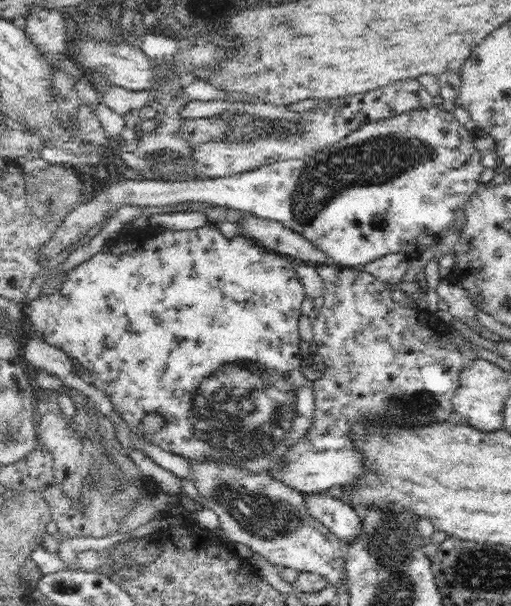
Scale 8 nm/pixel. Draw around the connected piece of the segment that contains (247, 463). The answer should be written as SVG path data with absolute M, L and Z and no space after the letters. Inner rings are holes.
M206 225L189 230L164 230L150 235L140 233L138 237L130 237L130 241L118 241L118 245L108 244L100 250L100 253L94 253L92 259L86 260L86 263L82 262L82 265L79 264L71 271L70 277L63 283L61 292L53 293L53 296L47 298L36 298L25 307L25 313L29 315L34 333L44 338L50 345L64 350L78 365L80 371L89 371L94 377L94 385L107 393L115 409L126 422L138 434L152 441L152 444L185 457L207 455L235 463L250 471L266 472L266 467L284 457L290 445L299 443L313 421L315 409L313 381L306 379L300 371L303 359L298 348L301 341L298 334L298 318L301 316L300 305L304 298L304 290L292 270L291 258L264 248L241 232L228 239L220 232L218 225ZM256 359L268 359L268 371L266 365L258 365ZM148 416L159 419L157 422L159 427L156 430L152 428L152 432L146 426L145 417Z

